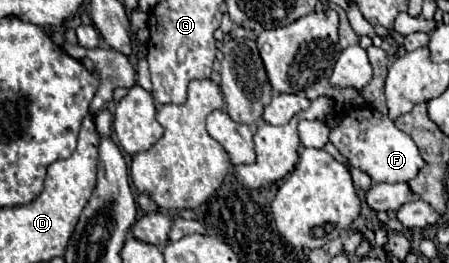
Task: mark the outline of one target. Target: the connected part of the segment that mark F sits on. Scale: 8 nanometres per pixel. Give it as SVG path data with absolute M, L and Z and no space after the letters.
M350 108L344 116L344 120L330 132L330 142L340 150L344 158L352 162L354 168L360 168L362 172L368 172L368 176L380 184L380 182L410 182L424 166L424 160L418 152L418 146L414 140L398 130L394 122L380 114L374 108Z

